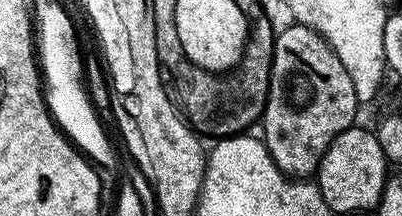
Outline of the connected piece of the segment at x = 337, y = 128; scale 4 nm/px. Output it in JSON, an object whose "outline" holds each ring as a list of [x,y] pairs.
{"outline":[[[300,22],[280,29],[275,38],[269,93],[263,113],[263,139],[275,166],[290,178],[312,177],[331,142],[354,127],[357,111],[355,85],[328,42]]]}

